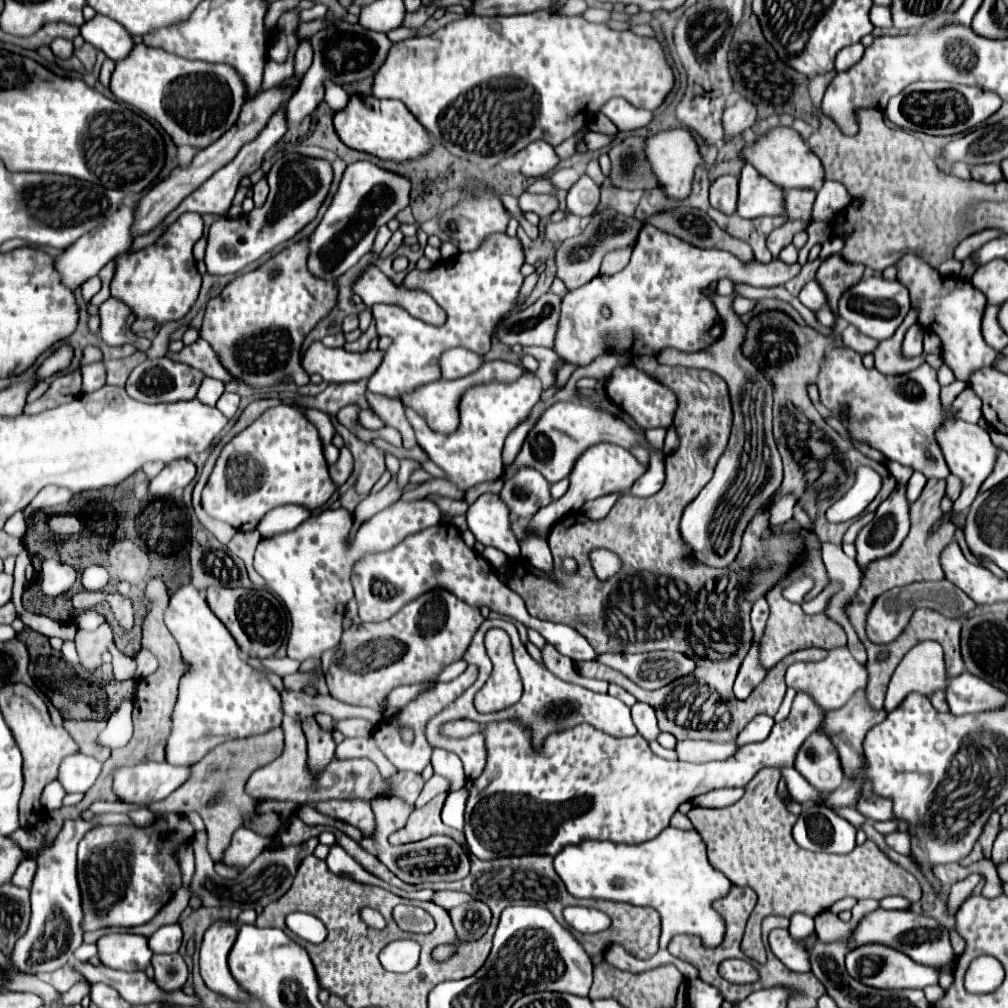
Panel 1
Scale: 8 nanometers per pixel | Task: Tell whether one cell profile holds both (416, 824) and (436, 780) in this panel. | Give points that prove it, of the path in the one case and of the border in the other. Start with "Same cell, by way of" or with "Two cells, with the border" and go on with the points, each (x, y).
Two cells, with the border (417, 808), (429, 803), (429, 801), (431, 801), (431, 799), (433, 799), (433, 797), (436, 797), (439, 793), (448, 792)

